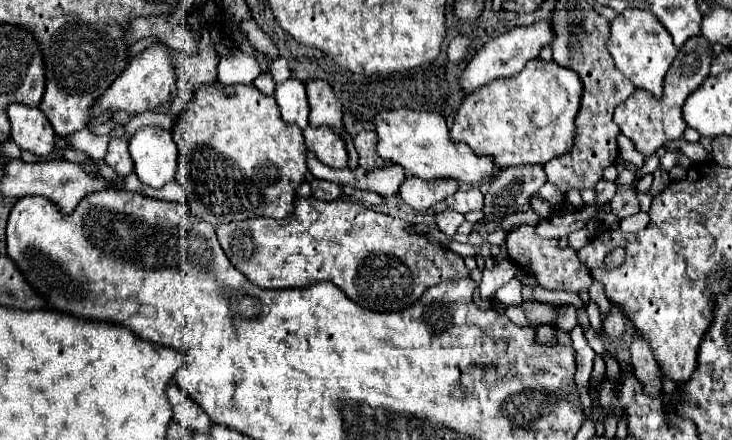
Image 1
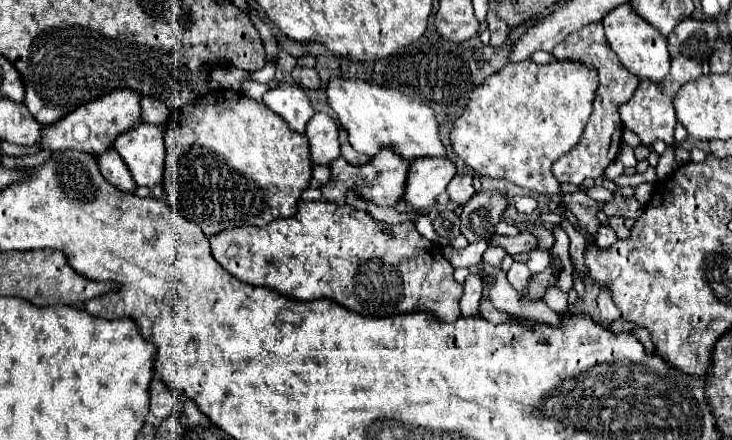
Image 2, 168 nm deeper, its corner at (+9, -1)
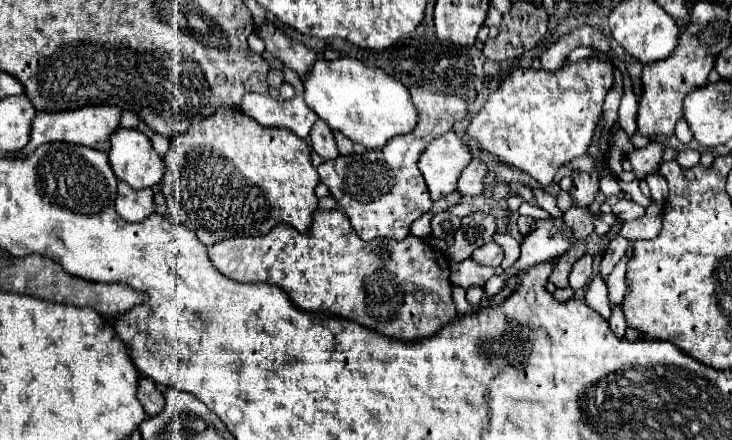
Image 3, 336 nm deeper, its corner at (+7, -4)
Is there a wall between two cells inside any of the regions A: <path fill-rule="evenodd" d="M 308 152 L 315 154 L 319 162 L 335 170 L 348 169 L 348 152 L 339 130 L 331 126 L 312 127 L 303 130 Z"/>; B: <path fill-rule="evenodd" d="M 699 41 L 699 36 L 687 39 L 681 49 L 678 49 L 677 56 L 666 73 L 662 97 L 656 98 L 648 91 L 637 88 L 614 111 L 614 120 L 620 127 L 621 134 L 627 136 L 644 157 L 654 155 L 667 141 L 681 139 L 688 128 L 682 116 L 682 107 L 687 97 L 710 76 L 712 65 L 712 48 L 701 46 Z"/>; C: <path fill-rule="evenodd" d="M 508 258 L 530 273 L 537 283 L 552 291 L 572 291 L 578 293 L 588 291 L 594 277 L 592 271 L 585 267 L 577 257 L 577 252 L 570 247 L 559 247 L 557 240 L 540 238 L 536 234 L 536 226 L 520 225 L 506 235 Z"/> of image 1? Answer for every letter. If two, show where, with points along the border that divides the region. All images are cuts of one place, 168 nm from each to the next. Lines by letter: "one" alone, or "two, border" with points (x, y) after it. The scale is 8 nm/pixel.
A: one
B: one
C: one

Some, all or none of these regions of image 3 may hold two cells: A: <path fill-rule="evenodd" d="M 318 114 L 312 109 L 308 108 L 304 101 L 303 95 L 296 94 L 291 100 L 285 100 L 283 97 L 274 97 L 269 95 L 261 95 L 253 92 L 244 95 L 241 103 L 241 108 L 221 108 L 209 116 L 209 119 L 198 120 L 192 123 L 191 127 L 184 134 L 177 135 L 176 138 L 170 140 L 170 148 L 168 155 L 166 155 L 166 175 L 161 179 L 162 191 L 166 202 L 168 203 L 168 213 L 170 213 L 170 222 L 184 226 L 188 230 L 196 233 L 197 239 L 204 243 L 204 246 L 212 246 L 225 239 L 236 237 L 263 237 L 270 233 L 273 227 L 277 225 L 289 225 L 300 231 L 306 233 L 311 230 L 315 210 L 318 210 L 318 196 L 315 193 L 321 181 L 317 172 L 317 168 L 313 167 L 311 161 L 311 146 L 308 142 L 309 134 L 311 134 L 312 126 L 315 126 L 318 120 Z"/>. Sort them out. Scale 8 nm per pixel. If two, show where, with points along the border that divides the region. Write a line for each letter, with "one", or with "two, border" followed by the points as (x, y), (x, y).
A: two, border (240, 109), (264, 127), (289, 129), (294, 134), (307, 140)

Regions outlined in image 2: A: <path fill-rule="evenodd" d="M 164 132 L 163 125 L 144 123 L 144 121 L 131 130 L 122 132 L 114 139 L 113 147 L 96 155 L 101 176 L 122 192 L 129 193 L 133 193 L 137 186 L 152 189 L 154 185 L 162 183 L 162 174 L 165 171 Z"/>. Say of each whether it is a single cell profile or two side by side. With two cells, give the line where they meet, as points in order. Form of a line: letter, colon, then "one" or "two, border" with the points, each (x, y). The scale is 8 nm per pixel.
A: two, border (112, 147), (125, 164), (131, 178), (137, 185)

